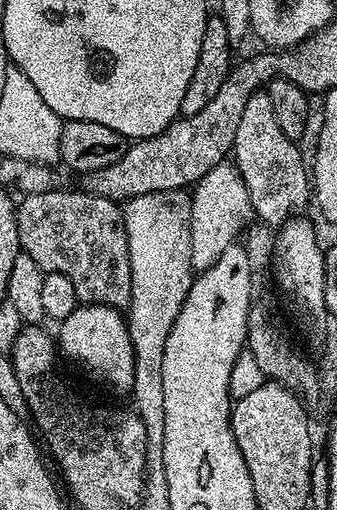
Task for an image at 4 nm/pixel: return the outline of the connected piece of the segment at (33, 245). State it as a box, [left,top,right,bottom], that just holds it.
[16,187,132,311]

